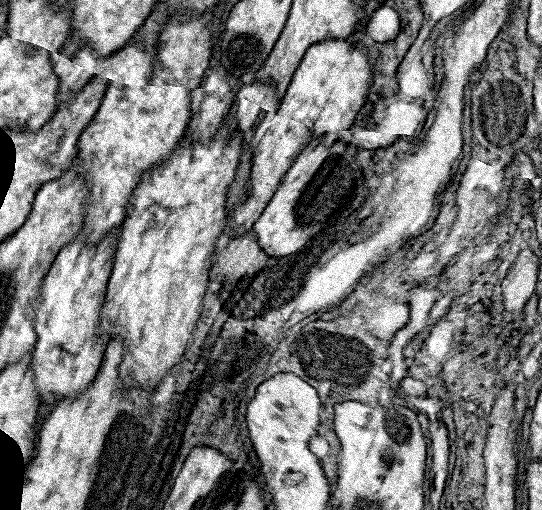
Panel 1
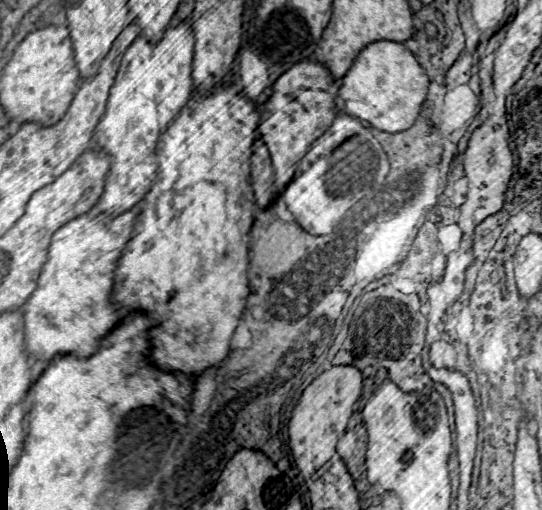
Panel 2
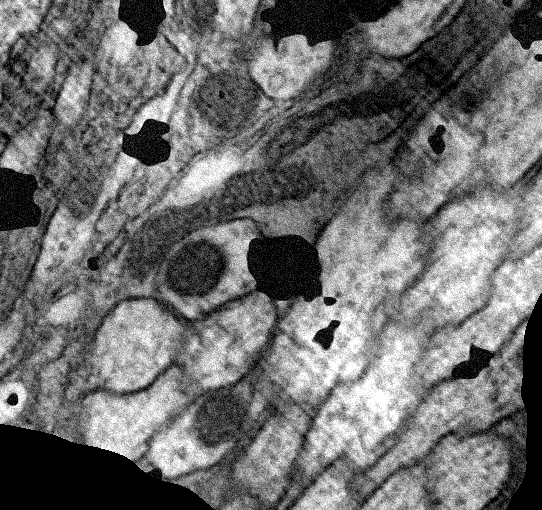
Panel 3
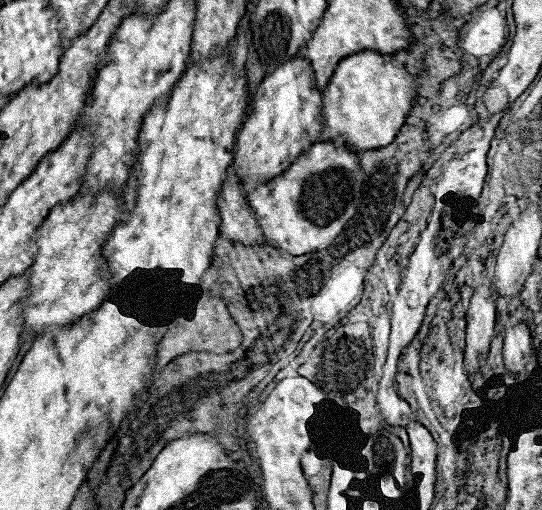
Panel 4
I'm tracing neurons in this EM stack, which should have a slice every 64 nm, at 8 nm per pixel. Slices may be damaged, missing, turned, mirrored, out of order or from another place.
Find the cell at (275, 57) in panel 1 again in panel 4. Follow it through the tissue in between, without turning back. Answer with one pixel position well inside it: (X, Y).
(363, 15)

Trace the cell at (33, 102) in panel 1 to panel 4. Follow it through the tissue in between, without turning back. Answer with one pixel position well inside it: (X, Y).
(25, 40)

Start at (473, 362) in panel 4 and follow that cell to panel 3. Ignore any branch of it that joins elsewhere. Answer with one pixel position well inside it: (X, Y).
(69, 108)

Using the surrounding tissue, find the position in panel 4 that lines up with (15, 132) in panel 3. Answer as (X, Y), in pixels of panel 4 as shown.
(530, 262)

